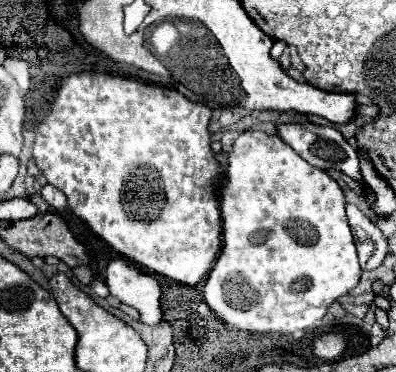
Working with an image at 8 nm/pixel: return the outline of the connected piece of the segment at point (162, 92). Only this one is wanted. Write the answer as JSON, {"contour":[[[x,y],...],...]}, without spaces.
{"contour":[[[84,72],[84,74],[72,74],[62,80],[60,90],[56,94],[56,100],[52,104],[50,114],[38,124],[36,128],[36,142],[34,142],[34,160],[42,174],[46,176],[48,184],[56,186],[62,190],[68,198],[70,210],[80,216],[82,220],[88,222],[88,226],[104,238],[116,252],[124,254],[126,258],[146,266],[148,270],[168,276],[180,284],[186,286],[196,286],[210,270],[216,260],[216,254],[220,250],[220,234],[222,234],[222,222],[220,222],[220,212],[218,212],[218,200],[214,200],[214,188],[218,188],[218,176],[222,176],[220,164],[214,158],[214,152],[210,148],[210,132],[208,132],[208,122],[210,122],[212,110],[204,104],[190,102],[186,96],[172,88],[162,88],[162,86],[150,86],[142,80],[130,80],[130,78],[120,78],[120,76],[110,76],[110,74],[98,74],[98,72]]]}

